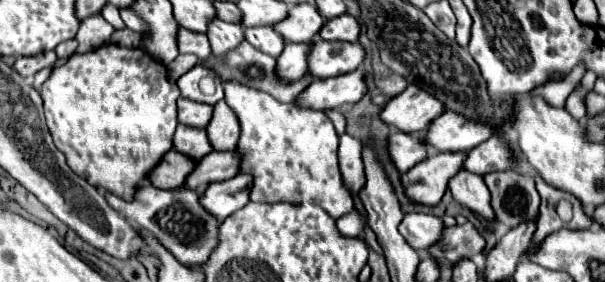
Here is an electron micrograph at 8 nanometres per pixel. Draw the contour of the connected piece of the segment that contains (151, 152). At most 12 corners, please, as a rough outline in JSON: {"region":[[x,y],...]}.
{"region":[[142,49],[72,55],[40,93],[70,169],[124,201],[180,89]]}

